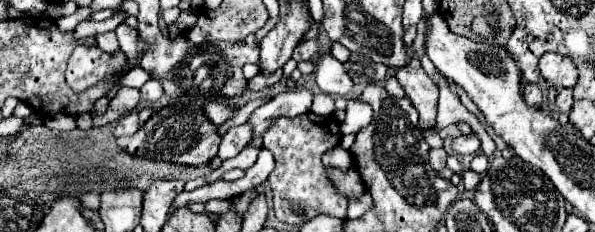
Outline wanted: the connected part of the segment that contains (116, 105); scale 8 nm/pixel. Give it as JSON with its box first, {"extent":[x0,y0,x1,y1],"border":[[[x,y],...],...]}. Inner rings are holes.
{"extent":[92,88,140,126],"border":[[[120,88],[118,94],[110,100],[106,114],[92,118],[94,126],[106,126],[106,124],[118,120],[120,116],[134,112],[138,108],[138,102],[140,102],[140,94],[138,94],[136,88]]]}

